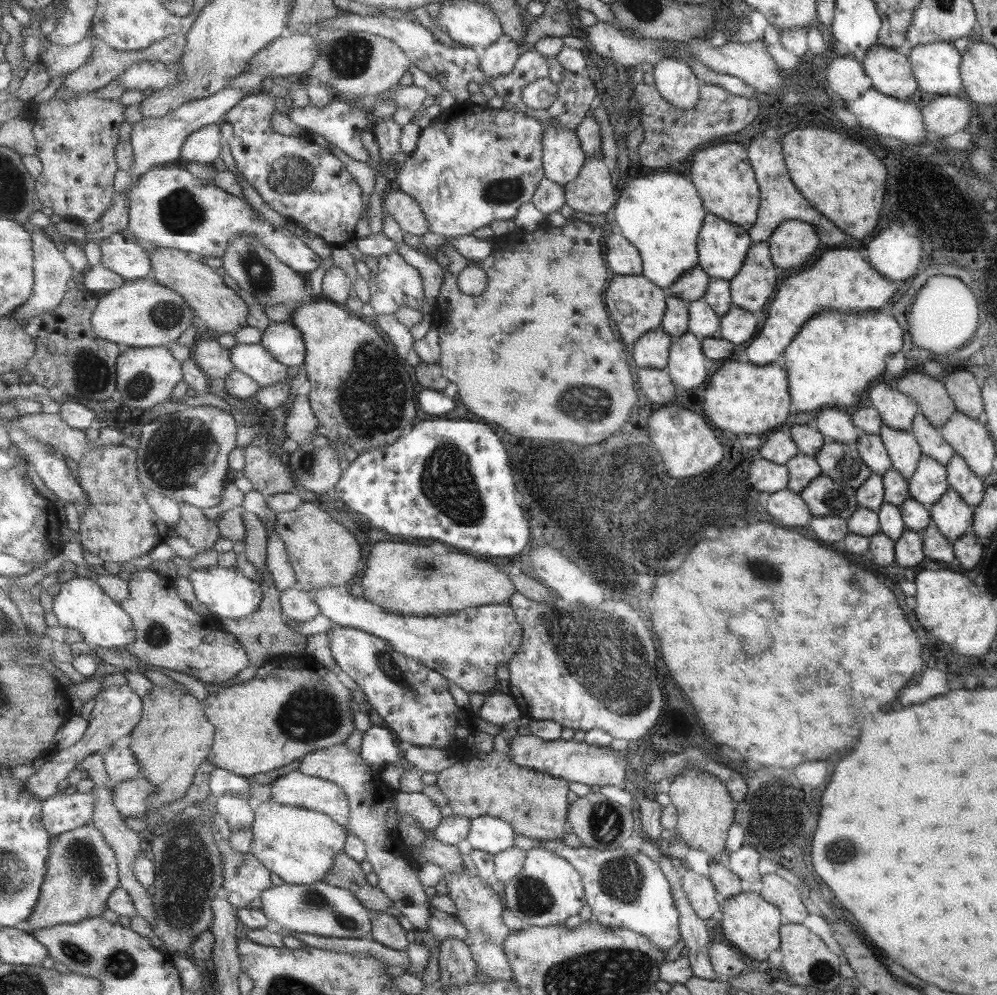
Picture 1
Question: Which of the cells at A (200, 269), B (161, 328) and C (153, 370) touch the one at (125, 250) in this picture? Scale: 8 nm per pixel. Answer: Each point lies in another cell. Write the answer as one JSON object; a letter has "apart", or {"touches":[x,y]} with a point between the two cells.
{"A":{"touches":[150,263]},"B":{"touches":[138,278]},"C":"apart"}

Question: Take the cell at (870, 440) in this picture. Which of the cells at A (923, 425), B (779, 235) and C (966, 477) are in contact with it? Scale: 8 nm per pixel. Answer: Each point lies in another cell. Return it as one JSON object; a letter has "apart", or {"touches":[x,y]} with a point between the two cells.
{"A":"apart","B":"apart","C":"apart"}

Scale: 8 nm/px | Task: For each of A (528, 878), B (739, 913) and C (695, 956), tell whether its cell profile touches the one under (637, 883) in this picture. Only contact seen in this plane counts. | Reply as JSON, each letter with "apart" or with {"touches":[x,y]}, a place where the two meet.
{"A":{"touches":[578,871]},"B":"apart","C":{"touches":[665,876]}}

